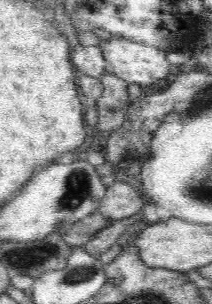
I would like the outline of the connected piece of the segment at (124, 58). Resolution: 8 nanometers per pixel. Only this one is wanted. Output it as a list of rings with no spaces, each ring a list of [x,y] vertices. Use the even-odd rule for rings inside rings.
[[[112,36],[97,46],[111,65],[111,74],[127,83],[148,89],[170,73],[166,51],[152,45]]]

